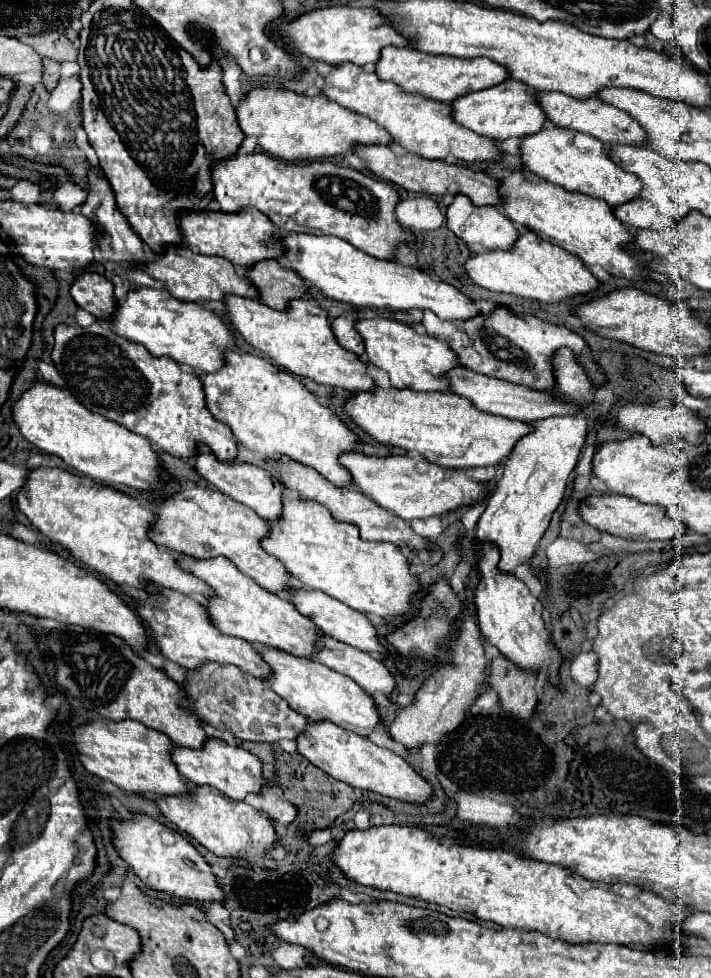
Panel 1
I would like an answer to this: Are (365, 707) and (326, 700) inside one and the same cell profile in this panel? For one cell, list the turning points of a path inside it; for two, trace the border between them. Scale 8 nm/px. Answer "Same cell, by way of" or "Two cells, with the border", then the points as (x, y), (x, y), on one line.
Same cell, by way of (353, 702)

